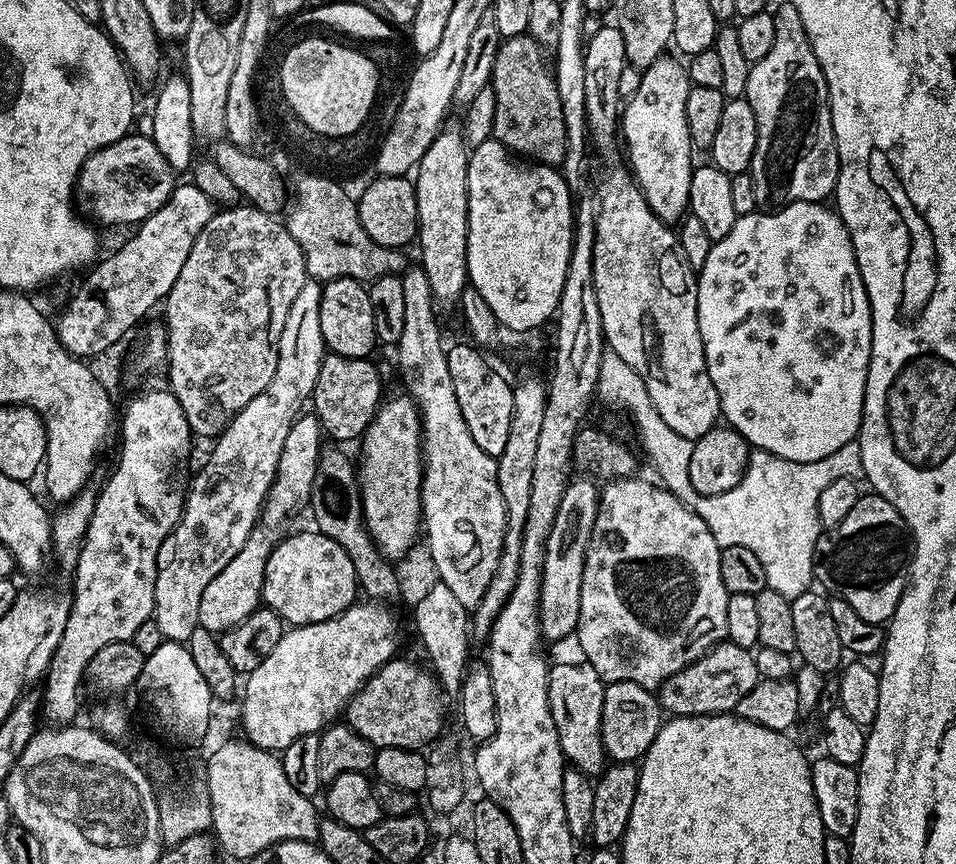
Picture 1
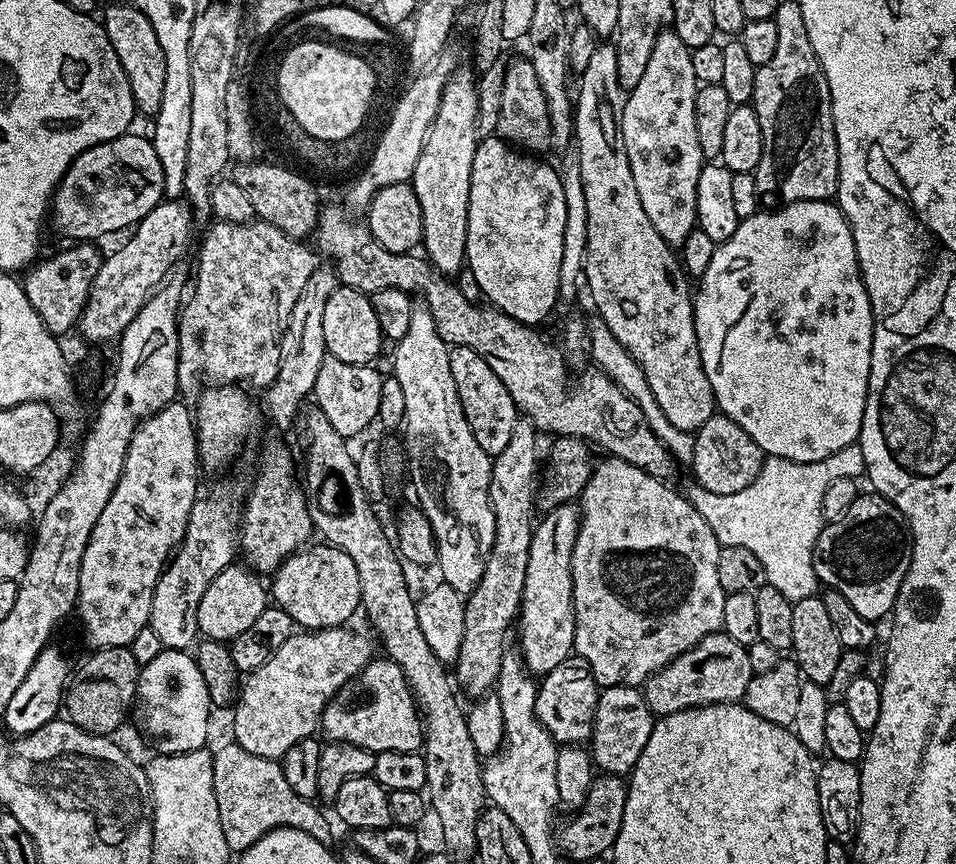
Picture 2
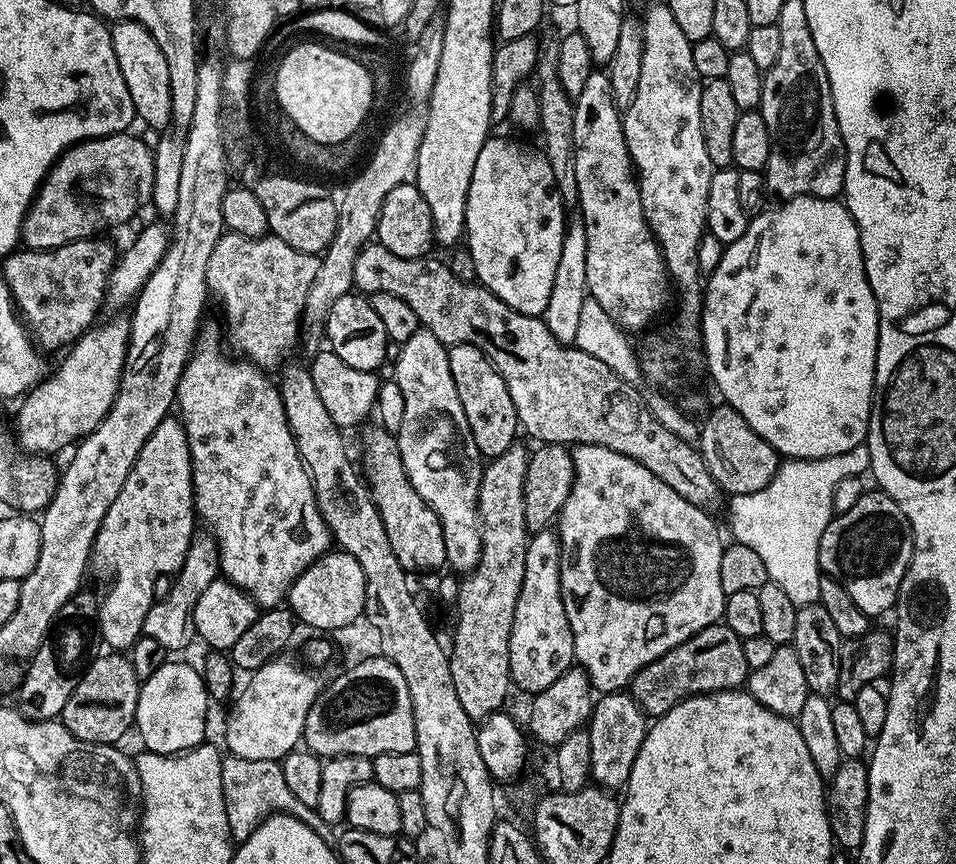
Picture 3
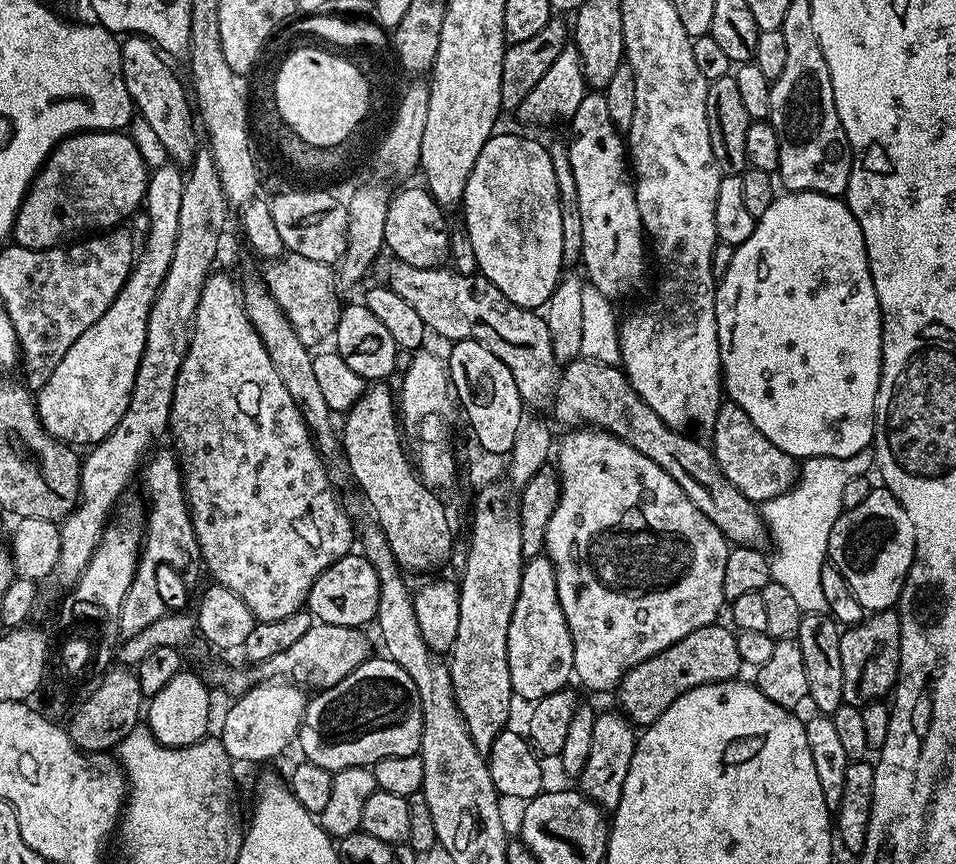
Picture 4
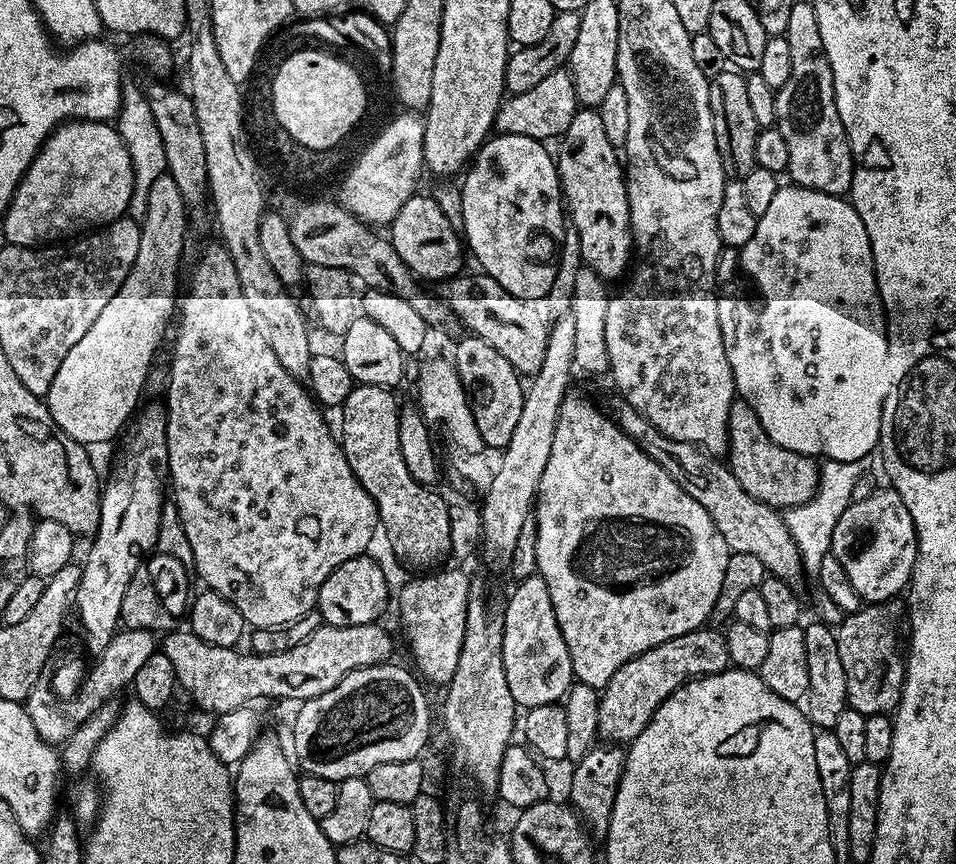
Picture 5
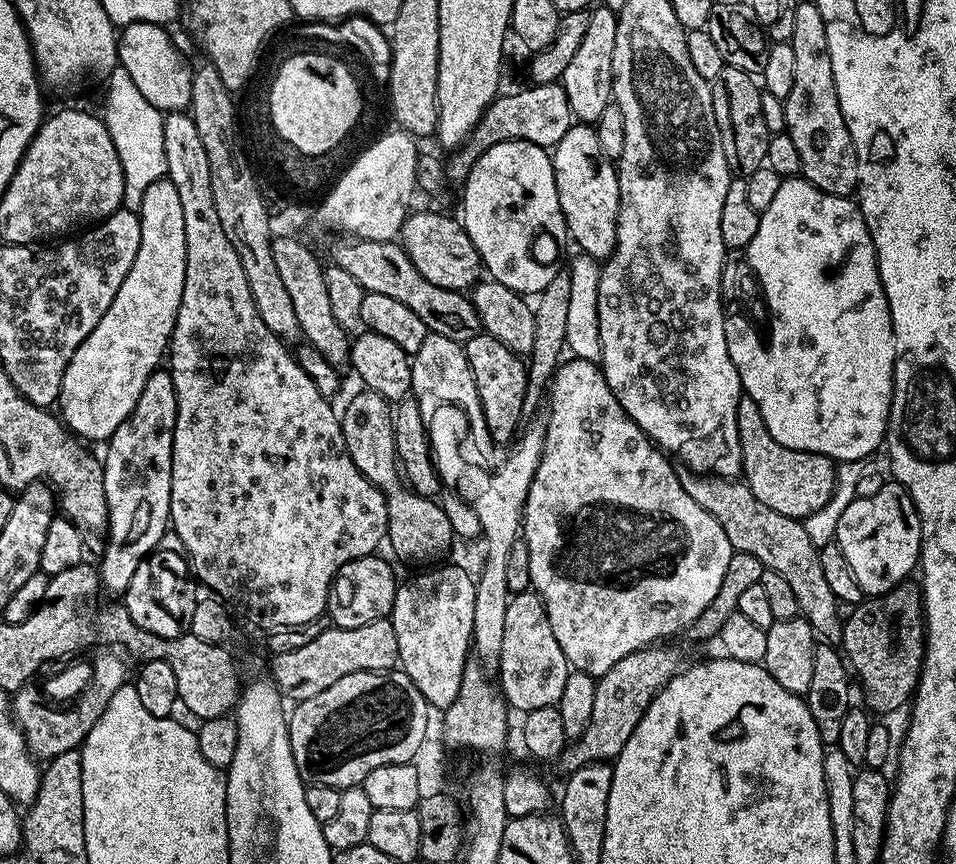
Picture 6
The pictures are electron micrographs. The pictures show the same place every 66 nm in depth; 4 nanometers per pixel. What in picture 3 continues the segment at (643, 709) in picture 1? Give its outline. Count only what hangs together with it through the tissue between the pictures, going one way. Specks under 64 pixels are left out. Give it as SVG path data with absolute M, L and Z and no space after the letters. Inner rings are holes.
M605 693L595 701L586 726L590 734L591 781L595 785L606 790L627 785L634 760L645 740L647 725L647 717L629 693Z

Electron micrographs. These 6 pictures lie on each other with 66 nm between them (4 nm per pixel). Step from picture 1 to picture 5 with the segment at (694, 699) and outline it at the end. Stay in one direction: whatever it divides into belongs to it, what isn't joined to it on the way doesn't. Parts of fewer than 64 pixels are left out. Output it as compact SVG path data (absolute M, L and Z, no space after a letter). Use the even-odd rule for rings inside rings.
M701 626L670 642L662 642L634 658L630 658L618 670L614 678L606 682L600 692L598 706L598 736L601 741L611 742L616 746L627 746L646 730L650 718L674 694L690 680L709 676L724 671L729 667L728 651L724 641L724 632L712 626Z

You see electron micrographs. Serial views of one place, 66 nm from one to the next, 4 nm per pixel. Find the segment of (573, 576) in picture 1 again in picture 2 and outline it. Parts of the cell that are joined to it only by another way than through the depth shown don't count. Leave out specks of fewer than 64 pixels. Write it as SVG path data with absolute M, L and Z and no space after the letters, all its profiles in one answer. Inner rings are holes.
M570 503L543 513L532 530L530 559L526 561L526 586L522 586L518 613L518 655L536 678L543 678L574 652L576 615L572 597L572 555L579 529L580 509L575 503Z

